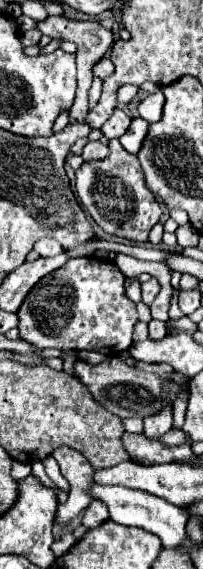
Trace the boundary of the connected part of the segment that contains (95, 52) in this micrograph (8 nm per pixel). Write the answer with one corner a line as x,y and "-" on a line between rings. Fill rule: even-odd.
48,16
46,20
42,22
36,22
36,28
42,32
42,34
48,34
50,38
66,38
70,42
74,42
78,46
76,50
76,60
78,60
78,90
76,90
76,100
70,108
70,124
76,124
76,122
84,122
86,120
86,114
88,114
88,88
92,84
92,68
94,64
104,58
104,54
110,50
112,42
114,42
114,36
108,28
104,28
102,24
98,22
92,22
92,20
70,20
66,16

